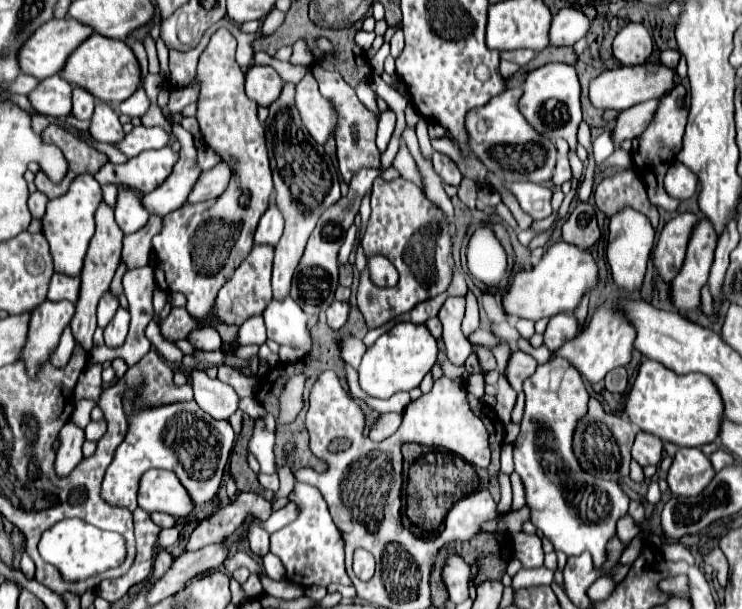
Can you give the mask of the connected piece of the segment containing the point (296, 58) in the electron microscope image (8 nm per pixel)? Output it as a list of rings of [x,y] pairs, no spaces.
[[[297,41],[293,45],[293,55],[291,55],[289,63],[291,65],[309,65],[311,63],[311,53],[309,53],[305,41]]]

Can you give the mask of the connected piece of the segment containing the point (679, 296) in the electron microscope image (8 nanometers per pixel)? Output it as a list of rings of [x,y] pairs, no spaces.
[[[701,217],[693,229],[685,263],[679,275],[671,281],[671,301],[677,309],[689,311],[699,305],[699,291],[709,279],[709,271],[715,259],[719,235],[711,229],[711,221]]]

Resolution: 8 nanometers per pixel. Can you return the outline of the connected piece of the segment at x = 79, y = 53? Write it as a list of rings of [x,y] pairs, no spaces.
[[[93,33],[87,41],[79,45],[79,49],[73,51],[73,55],[67,59],[61,77],[67,79],[73,85],[85,87],[91,95],[105,103],[121,103],[129,99],[141,85],[141,67],[131,51],[131,47],[125,41],[109,39],[99,33]]]

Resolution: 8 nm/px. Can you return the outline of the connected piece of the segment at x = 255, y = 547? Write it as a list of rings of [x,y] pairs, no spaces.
[[[253,519],[249,531],[247,531],[247,539],[251,545],[251,551],[255,555],[265,555],[269,551],[269,533],[261,527],[261,523],[257,519]]]

